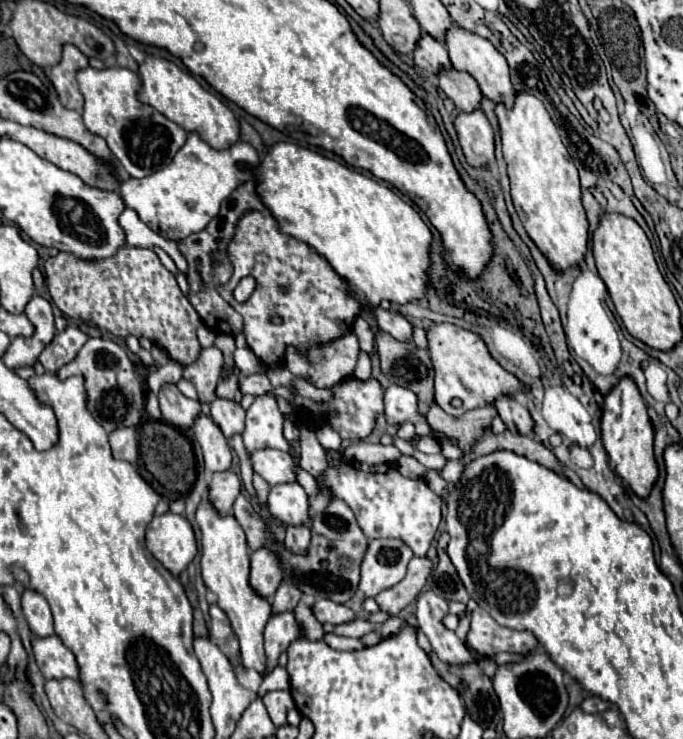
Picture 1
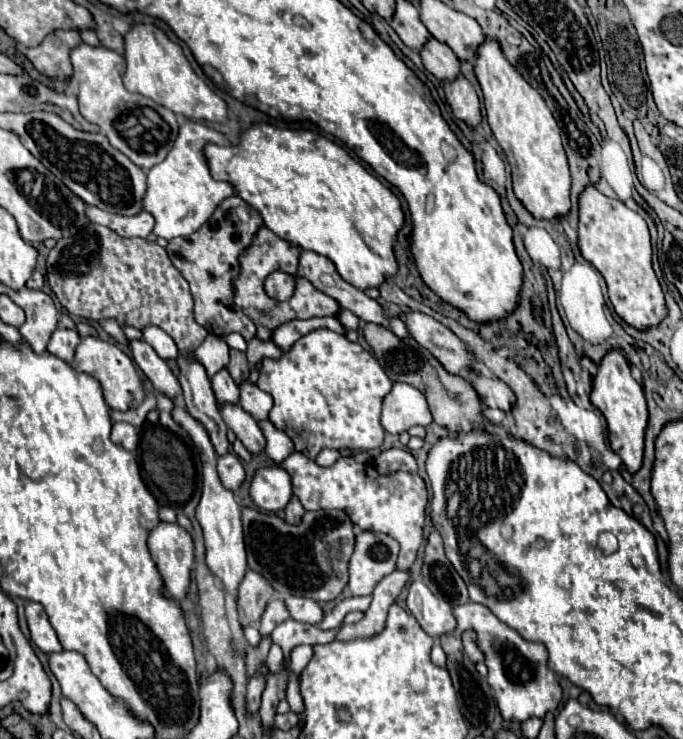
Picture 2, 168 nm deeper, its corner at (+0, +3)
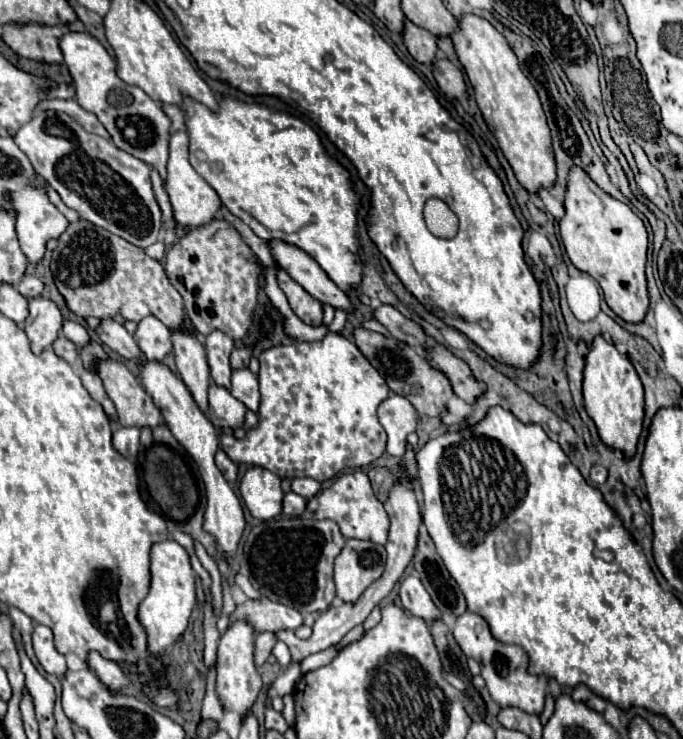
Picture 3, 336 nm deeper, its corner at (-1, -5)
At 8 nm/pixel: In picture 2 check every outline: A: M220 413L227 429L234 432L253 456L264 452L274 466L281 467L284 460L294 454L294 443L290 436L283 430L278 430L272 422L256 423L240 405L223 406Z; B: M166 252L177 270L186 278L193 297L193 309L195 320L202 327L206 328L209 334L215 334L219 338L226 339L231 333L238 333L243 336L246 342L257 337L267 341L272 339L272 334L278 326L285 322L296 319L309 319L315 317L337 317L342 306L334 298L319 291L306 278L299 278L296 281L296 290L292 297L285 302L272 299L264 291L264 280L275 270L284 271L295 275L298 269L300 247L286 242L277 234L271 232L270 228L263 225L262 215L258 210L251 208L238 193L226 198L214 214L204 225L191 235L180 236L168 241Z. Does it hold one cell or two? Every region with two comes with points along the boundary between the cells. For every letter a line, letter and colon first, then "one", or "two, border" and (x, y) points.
A: two, border (259, 423), (258, 425), (262, 430), (266, 443), (264, 451)
B: two, border (263, 225), (239, 255), (238, 271), (232, 280), (232, 300), (255, 325), (256, 336)

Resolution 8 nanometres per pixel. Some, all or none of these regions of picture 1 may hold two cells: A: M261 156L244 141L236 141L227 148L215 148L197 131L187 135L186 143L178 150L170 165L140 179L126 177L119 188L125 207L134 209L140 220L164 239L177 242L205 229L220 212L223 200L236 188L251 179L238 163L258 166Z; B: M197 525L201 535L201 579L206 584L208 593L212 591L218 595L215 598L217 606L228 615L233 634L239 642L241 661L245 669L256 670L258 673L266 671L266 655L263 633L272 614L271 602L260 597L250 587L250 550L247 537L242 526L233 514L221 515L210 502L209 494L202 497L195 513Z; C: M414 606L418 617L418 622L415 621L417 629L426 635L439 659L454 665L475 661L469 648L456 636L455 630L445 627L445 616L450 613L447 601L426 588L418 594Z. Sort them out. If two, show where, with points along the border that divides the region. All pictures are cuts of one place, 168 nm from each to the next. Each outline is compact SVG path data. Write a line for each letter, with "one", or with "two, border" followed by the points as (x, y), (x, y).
A: one
B: one
C: one

